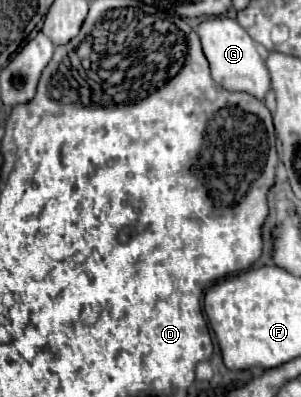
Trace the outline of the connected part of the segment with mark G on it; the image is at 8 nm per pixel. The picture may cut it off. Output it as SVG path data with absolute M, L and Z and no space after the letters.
M230 17L206 19L196 27L196 33L200 35L204 55L210 63L212 79L228 91L244 91L244 93L254 95L256 99L264 101L266 93L270 91L270 75L264 65L264 59L256 51L254 41L250 39L250 35Z

